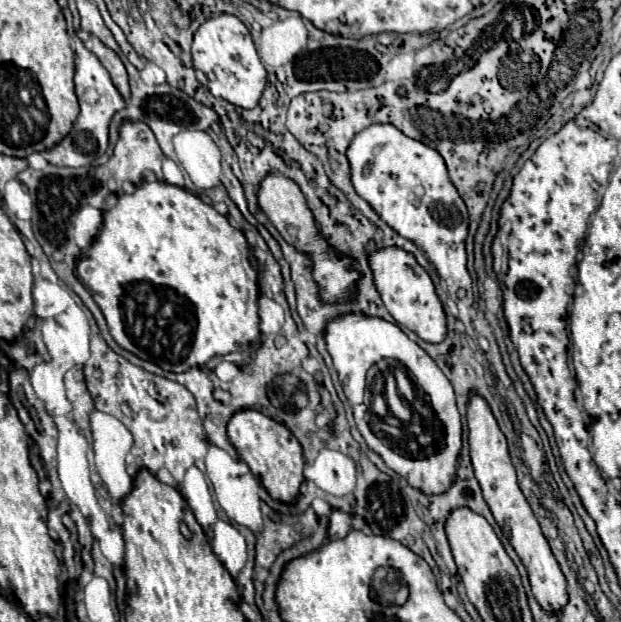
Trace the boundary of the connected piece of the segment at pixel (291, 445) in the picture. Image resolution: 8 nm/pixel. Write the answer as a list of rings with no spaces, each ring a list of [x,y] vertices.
[[[258,410],[236,412],[228,422],[228,438],[236,448],[238,456],[250,466],[250,472],[262,482],[266,492],[286,504],[294,504],[300,494],[300,484],[304,482],[304,456],[300,442],[288,432],[288,428]]]

